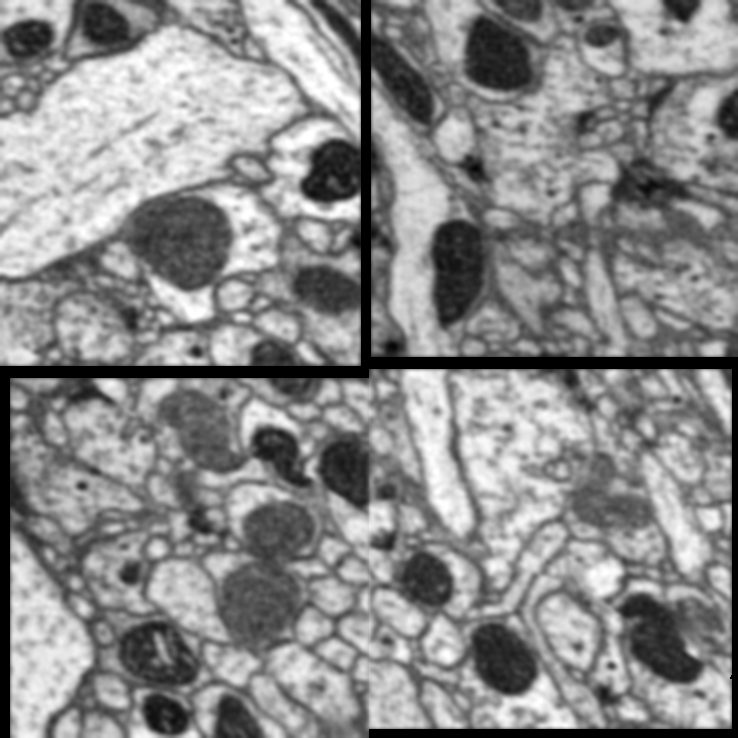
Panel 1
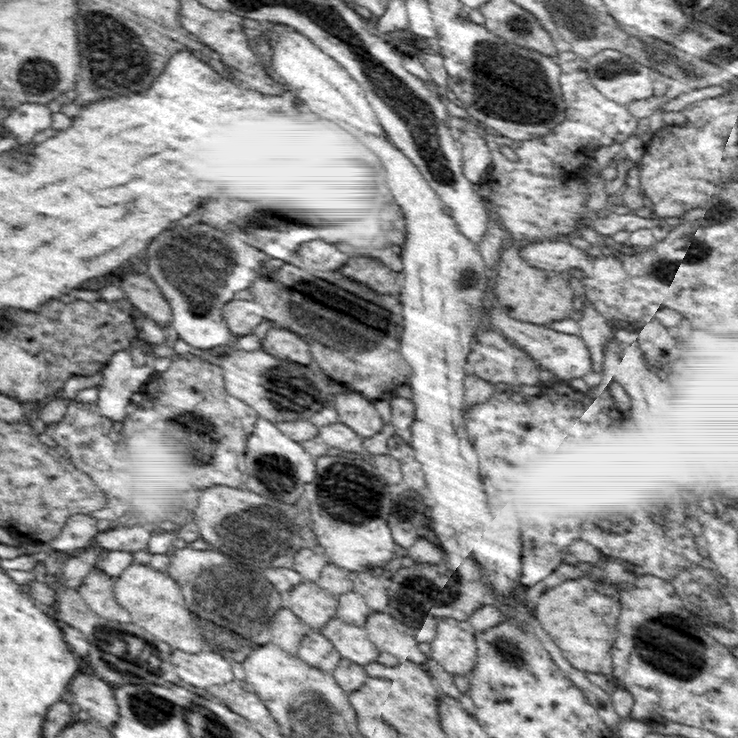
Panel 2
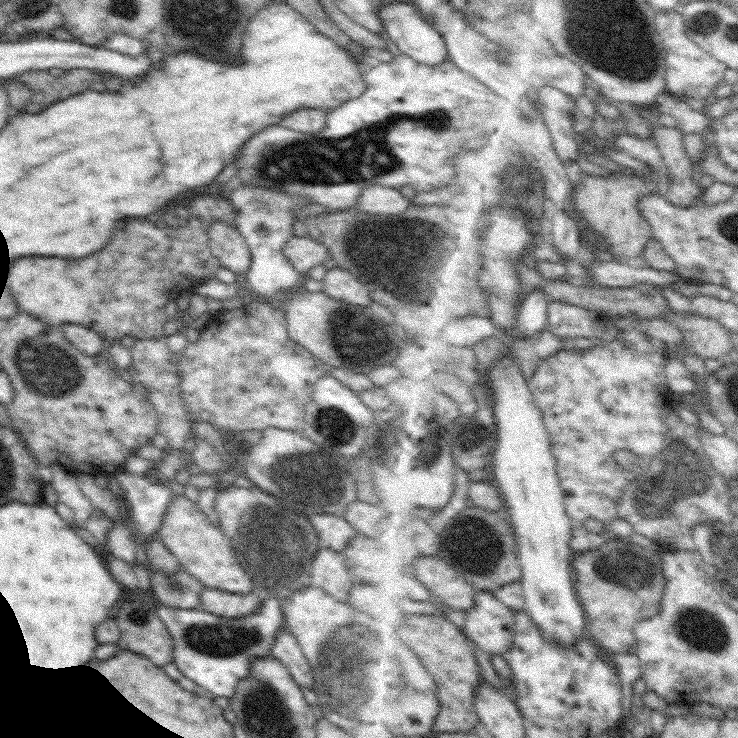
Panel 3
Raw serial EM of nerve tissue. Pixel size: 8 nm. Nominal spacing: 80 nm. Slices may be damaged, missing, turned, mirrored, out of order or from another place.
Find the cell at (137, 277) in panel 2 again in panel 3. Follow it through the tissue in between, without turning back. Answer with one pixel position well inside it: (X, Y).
(227, 245)

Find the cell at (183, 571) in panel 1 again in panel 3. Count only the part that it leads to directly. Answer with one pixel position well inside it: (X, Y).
(203, 550)

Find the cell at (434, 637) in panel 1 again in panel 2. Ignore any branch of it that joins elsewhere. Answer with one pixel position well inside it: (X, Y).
(454, 648)

